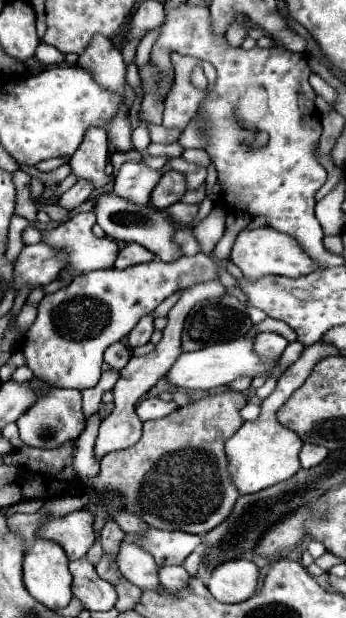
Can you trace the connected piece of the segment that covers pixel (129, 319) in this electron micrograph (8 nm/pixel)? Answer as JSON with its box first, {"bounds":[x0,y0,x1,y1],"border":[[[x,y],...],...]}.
{"bounds":[22,253,216,391],"border":[[[204,253],[182,257],[172,263],[154,259],[128,269],[112,267],[76,275],[68,287],[44,295],[40,301],[38,317],[22,345],[28,367],[38,379],[56,387],[78,391],[94,387],[100,381],[100,365],[106,347],[124,339],[140,317],[152,313],[172,293],[216,277],[214,261]]]}

